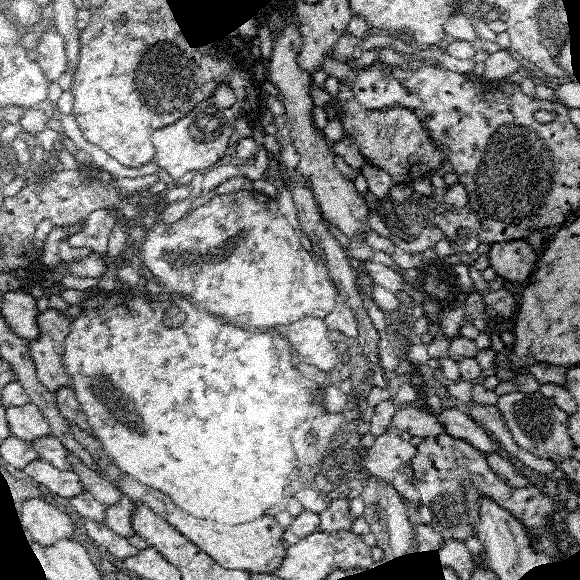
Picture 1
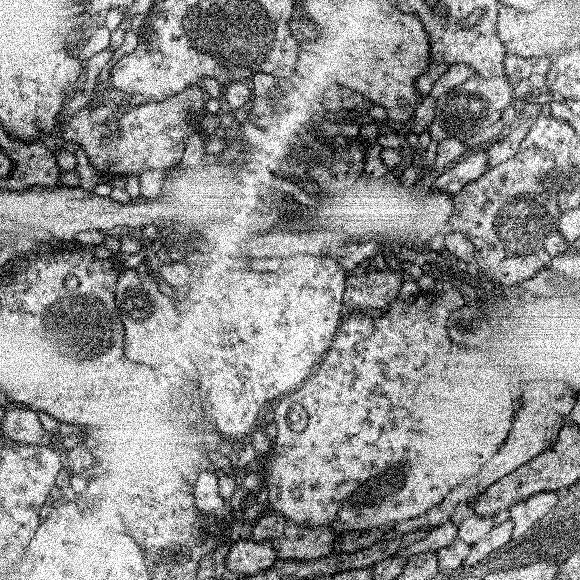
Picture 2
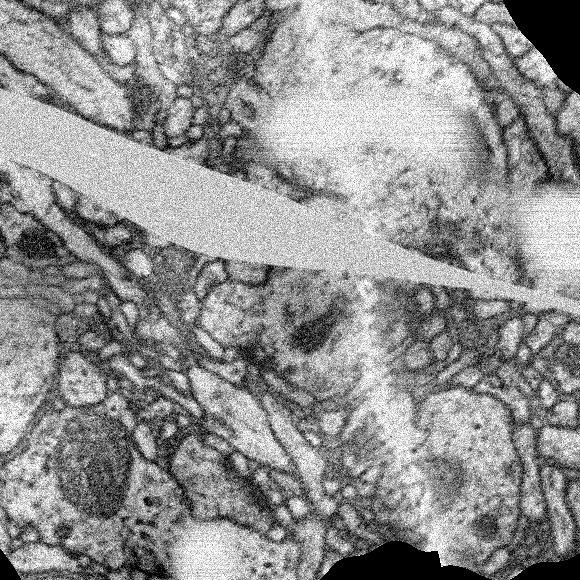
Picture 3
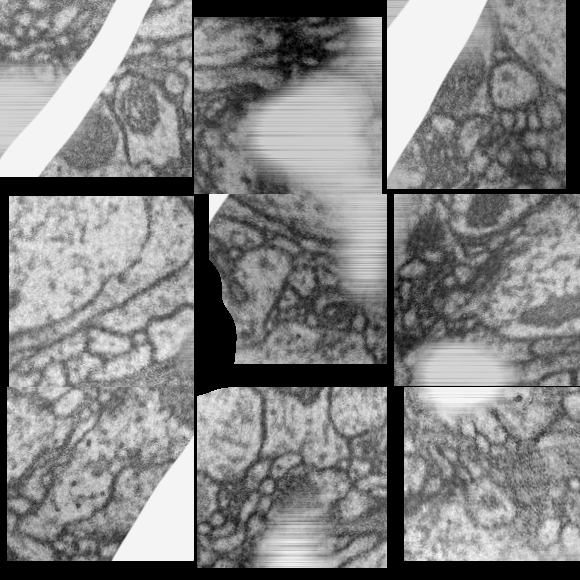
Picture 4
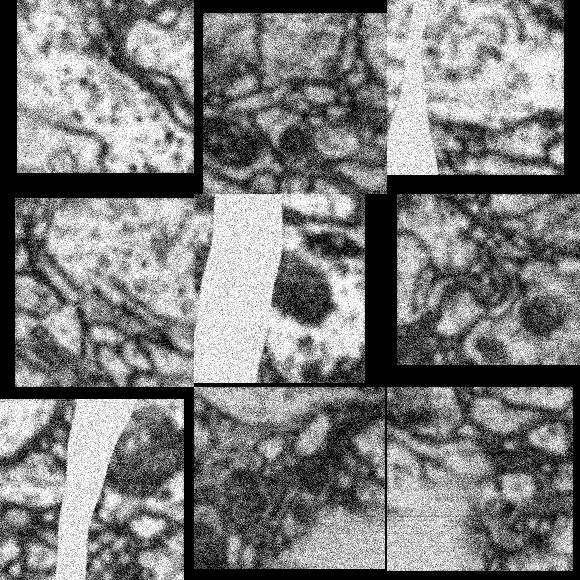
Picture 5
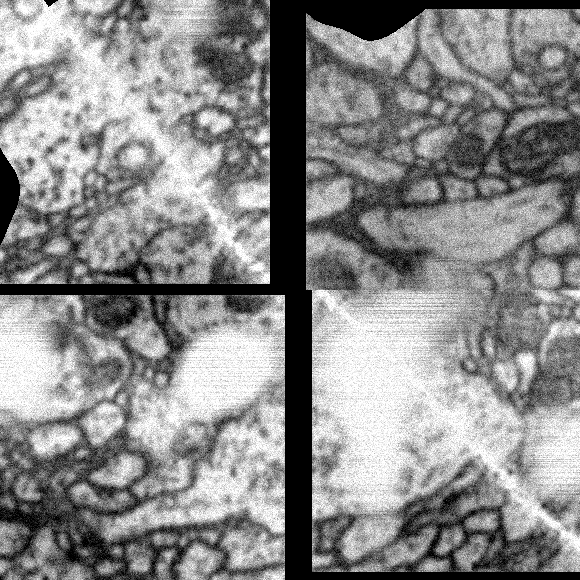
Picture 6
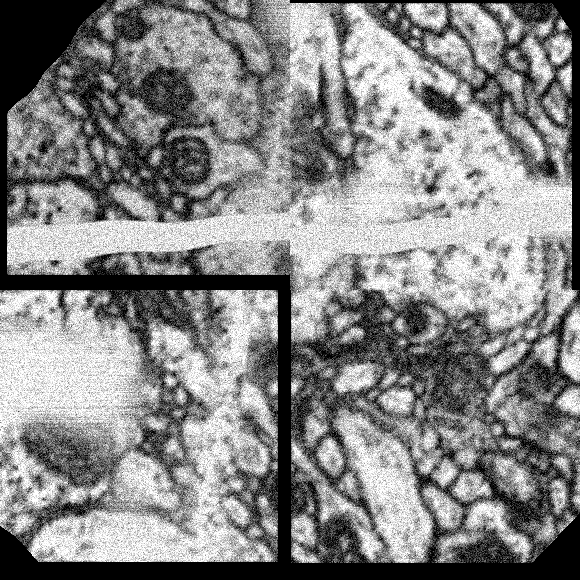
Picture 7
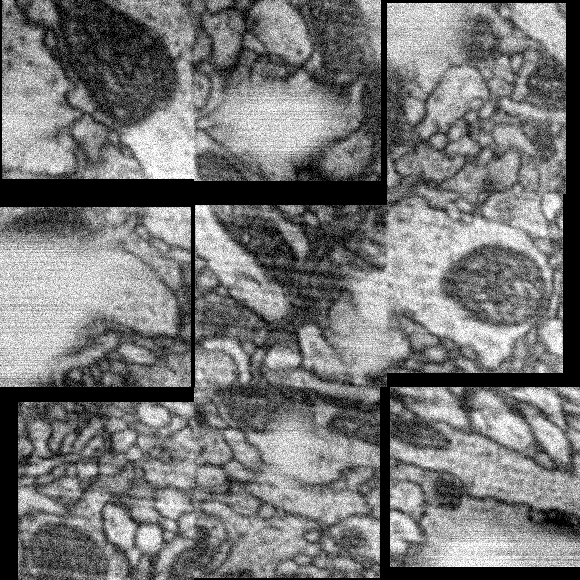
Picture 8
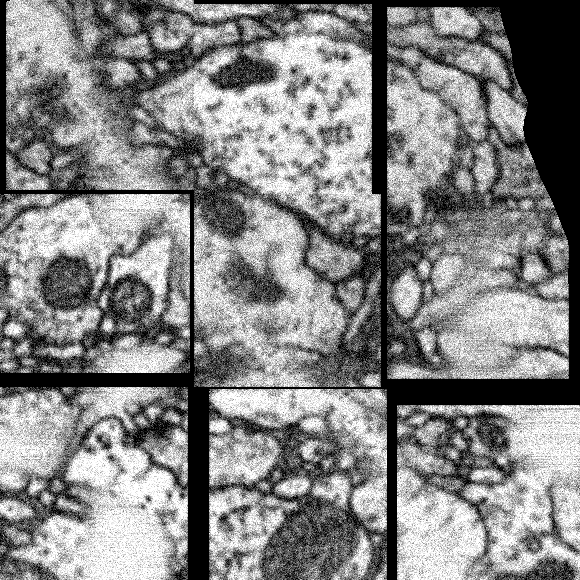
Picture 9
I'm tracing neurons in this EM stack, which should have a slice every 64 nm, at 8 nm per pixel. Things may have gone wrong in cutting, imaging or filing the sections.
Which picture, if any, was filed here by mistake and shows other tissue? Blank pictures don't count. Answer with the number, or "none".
8

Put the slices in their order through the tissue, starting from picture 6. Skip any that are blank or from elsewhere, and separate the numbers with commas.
6, 5, 7, 9, 3, 4, 1, 2

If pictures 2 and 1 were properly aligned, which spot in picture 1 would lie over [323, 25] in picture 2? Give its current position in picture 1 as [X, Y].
[549, 253]

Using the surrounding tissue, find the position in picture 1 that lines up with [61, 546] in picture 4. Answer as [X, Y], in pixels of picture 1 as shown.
[319, 88]

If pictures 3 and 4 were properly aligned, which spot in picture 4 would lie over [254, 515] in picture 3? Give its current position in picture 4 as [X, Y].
[99, 526]

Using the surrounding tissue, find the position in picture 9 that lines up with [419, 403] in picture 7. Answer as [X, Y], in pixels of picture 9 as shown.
[458, 250]

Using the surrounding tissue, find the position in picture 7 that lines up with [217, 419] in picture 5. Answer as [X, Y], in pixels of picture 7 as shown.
[419, 457]

